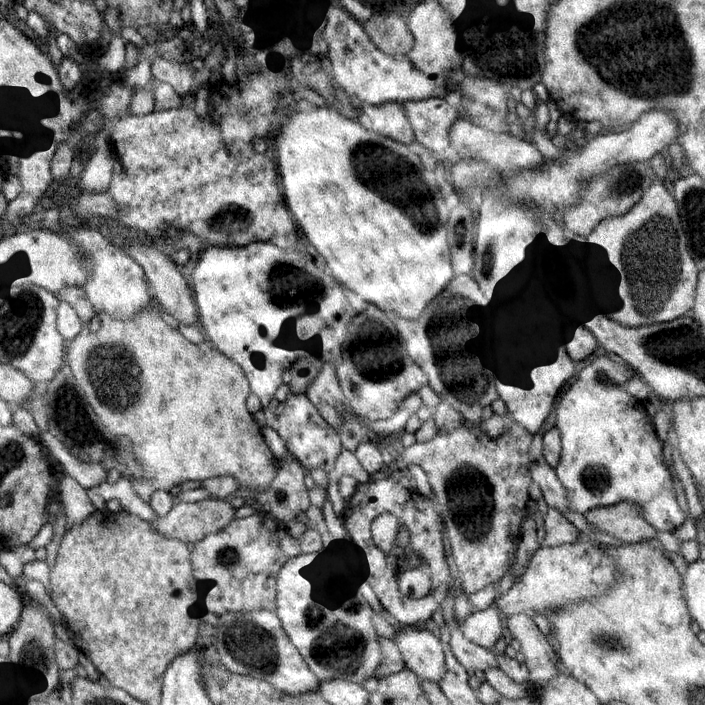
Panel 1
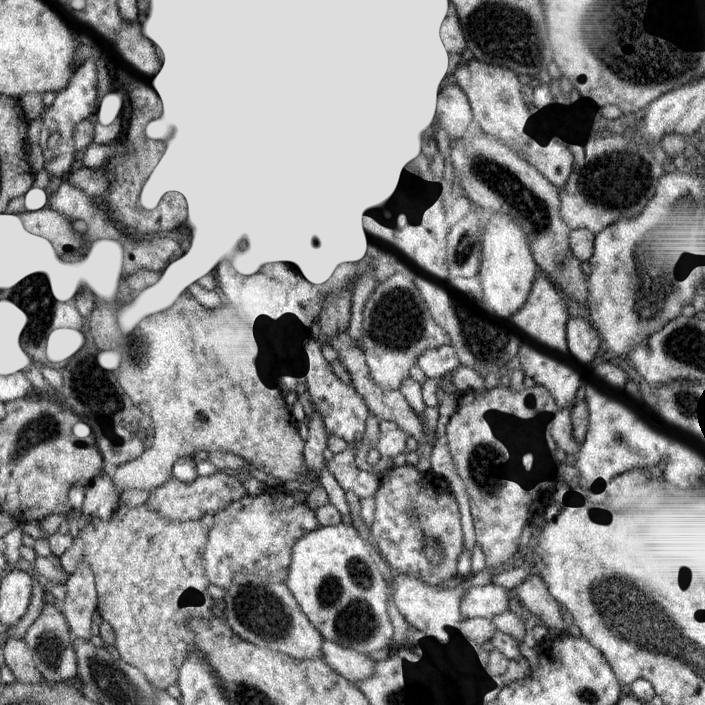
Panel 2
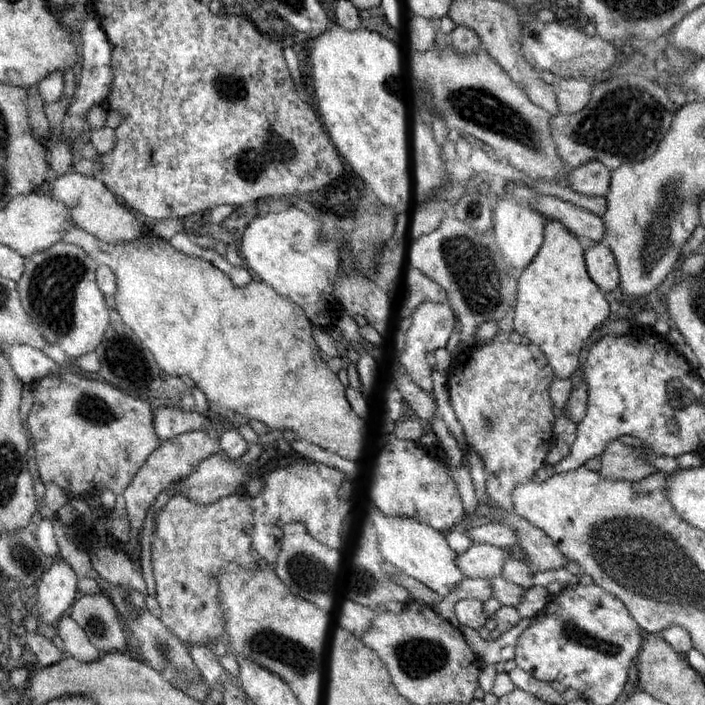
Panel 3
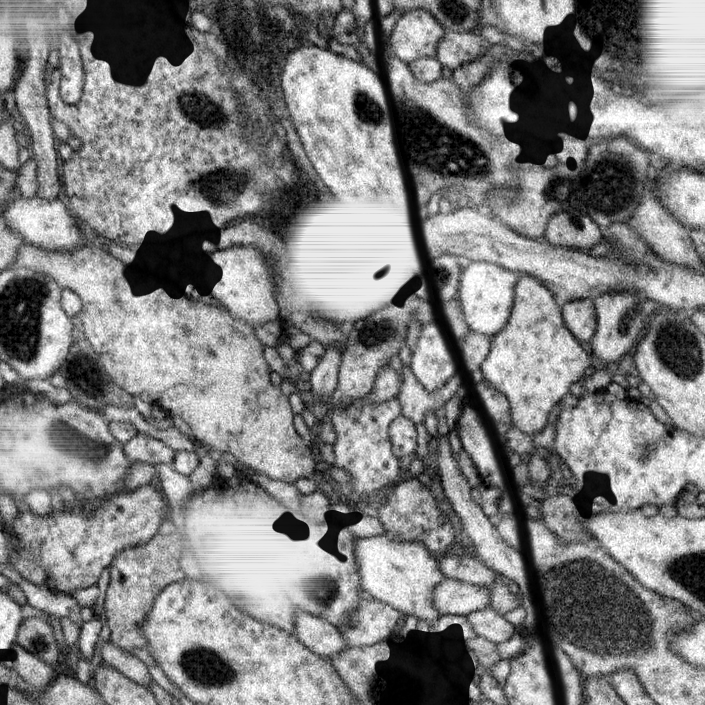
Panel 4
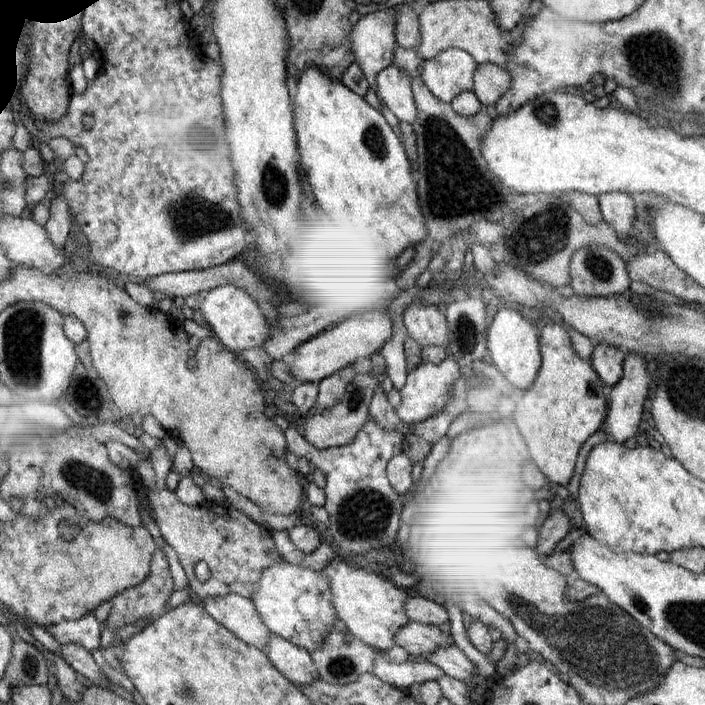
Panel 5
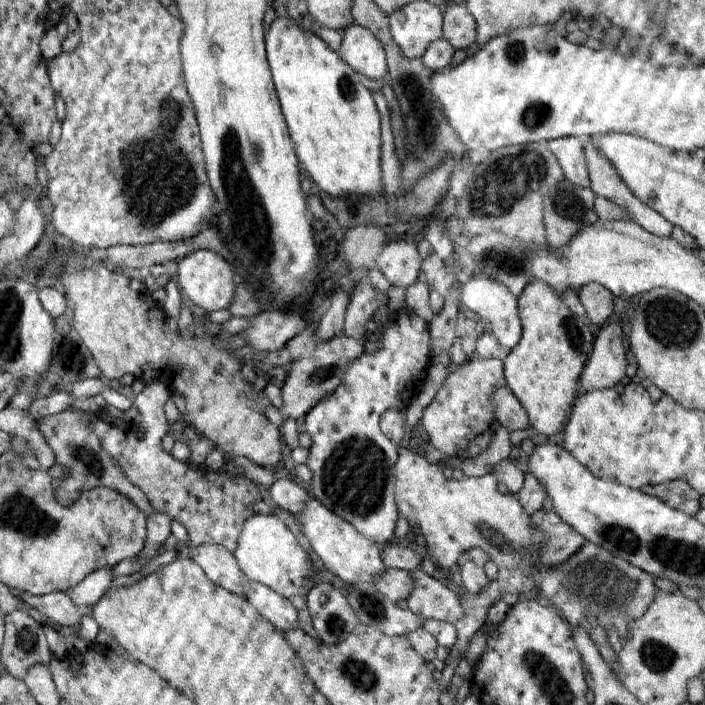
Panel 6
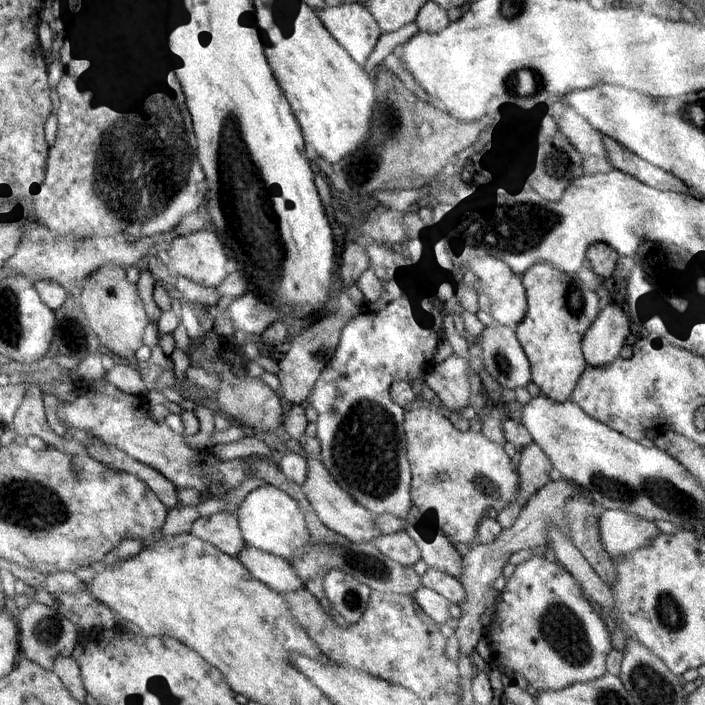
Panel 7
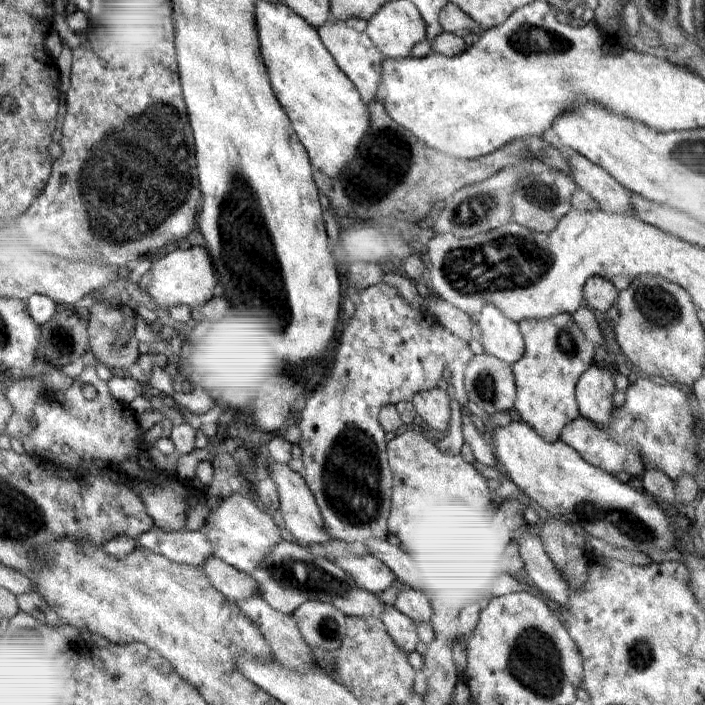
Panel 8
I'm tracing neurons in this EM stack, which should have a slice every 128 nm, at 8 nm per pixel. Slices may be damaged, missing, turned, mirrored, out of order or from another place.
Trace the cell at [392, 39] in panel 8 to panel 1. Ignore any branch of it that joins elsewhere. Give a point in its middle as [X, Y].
[437, 51]

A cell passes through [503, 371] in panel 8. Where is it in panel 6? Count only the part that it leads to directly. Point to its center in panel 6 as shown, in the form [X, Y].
[508, 412]

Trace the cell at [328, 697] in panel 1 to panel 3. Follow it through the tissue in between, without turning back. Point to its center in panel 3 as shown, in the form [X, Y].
[354, 618]

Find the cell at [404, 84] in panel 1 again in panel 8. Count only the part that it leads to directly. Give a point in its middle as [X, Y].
[359, 58]

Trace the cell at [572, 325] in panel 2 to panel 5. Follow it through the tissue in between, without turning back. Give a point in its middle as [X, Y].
[608, 361]

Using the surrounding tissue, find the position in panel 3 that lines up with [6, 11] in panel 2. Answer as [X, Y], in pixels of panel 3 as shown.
[17, 7]

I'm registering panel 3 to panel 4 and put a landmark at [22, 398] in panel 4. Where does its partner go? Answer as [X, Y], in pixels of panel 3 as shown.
[57, 377]

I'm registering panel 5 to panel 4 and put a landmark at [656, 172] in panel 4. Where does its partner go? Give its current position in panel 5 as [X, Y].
[686, 228]

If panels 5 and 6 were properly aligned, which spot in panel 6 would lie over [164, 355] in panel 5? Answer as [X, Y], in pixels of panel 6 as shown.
[150, 323]

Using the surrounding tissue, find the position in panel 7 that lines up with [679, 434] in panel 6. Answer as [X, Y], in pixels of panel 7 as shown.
[689, 390]

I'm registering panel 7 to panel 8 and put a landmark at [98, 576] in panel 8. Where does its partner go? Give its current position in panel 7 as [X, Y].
[116, 561]

